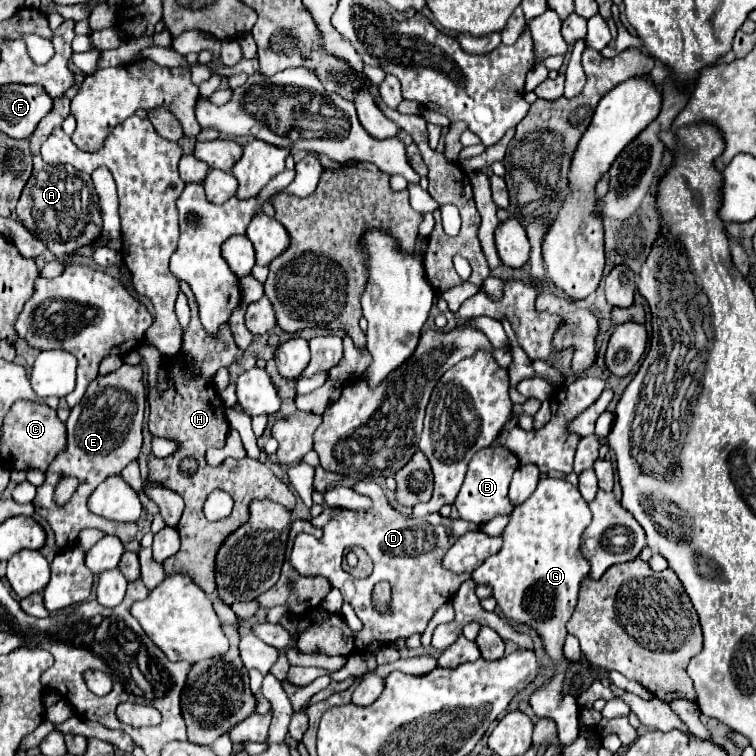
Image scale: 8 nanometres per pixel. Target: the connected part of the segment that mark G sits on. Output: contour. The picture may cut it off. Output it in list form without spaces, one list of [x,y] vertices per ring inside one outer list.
[[[542,476],[532,496],[520,504],[510,518],[502,534],[502,548],[482,566],[472,572],[476,584],[490,584],[502,612],[514,620],[536,628],[544,640],[544,646],[556,664],[556,676],[548,686],[534,692],[530,706],[536,716],[550,716],[558,726],[560,744],[572,744],[578,736],[578,704],[572,694],[564,692],[566,670],[570,662],[562,654],[566,638],[566,622],[572,616],[578,602],[580,582],[588,574],[588,562],[580,554],[580,536],[588,528],[592,512],[580,490],[568,480]]]

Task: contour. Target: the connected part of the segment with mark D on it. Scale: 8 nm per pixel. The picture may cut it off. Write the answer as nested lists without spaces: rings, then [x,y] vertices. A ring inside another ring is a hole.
[[[356,482],[352,490],[362,496],[368,496],[372,500],[372,508],[370,510],[350,510],[350,508],[334,510],[332,520],[322,526],[322,532],[324,532],[322,540],[316,540],[310,534],[296,536],[290,560],[300,574],[306,574],[306,576],[324,574],[334,588],[342,590],[344,600],[352,604],[364,628],[352,636],[352,646],[350,646],[350,636],[346,636],[346,632],[336,632],[336,628],[332,628],[332,624],[324,620],[314,622],[310,628],[298,634],[296,648],[302,654],[346,656],[348,652],[350,654],[366,652],[366,648],[374,642],[392,644],[398,638],[422,634],[430,618],[434,616],[434,612],[442,604],[450,602],[450,598],[458,592],[460,584],[470,578],[470,574],[454,574],[450,570],[444,570],[440,562],[456,538],[460,538],[470,530],[478,530],[480,526],[466,520],[442,518],[440,514],[428,514],[424,518],[404,516],[394,508],[390,508],[382,488],[374,482]],[[352,546],[362,546],[372,558],[374,574],[370,578],[358,580],[344,570],[344,550]],[[380,580],[388,580],[392,586],[390,608],[384,614],[378,612],[372,602],[372,586]]]

